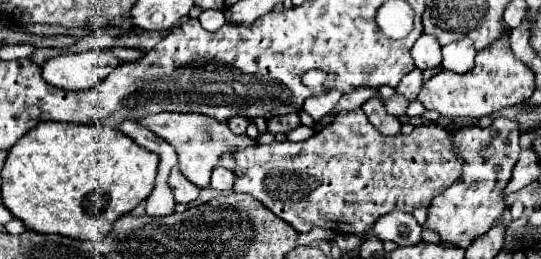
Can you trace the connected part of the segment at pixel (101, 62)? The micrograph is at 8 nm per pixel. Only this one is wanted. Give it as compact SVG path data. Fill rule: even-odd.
M88 50L48 60L42 66L42 78L64 90L90 90L102 82L120 60L110 50Z

